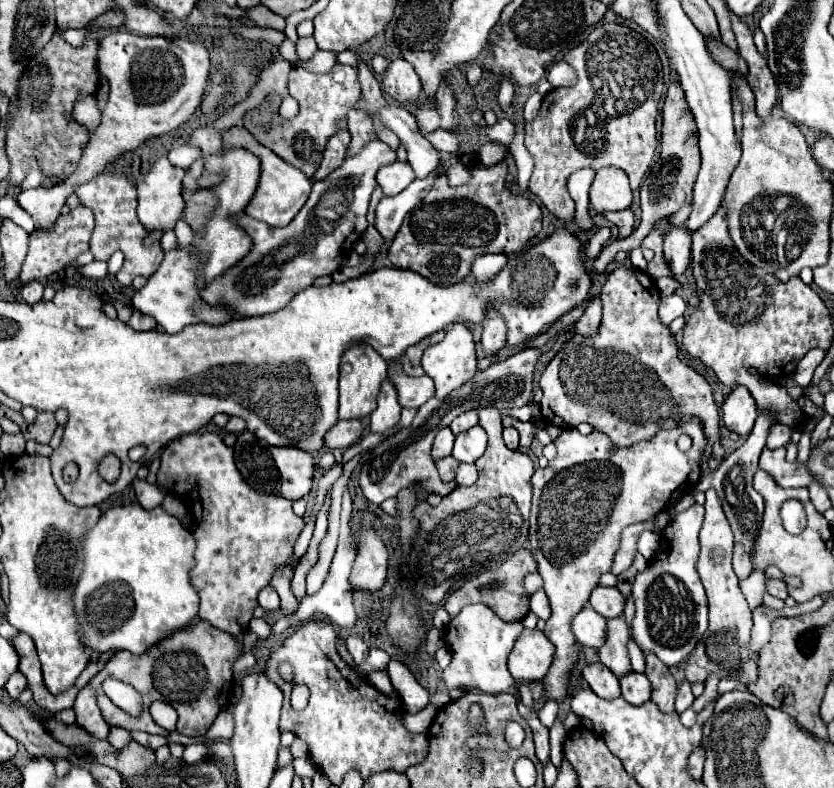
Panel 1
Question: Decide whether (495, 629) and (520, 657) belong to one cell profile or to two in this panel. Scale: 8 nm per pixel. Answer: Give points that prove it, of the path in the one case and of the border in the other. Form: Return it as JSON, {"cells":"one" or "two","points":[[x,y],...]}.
{"cells":"two","points":[[516,686],[515,679],[507,668],[507,662],[517,638],[524,629]]}

